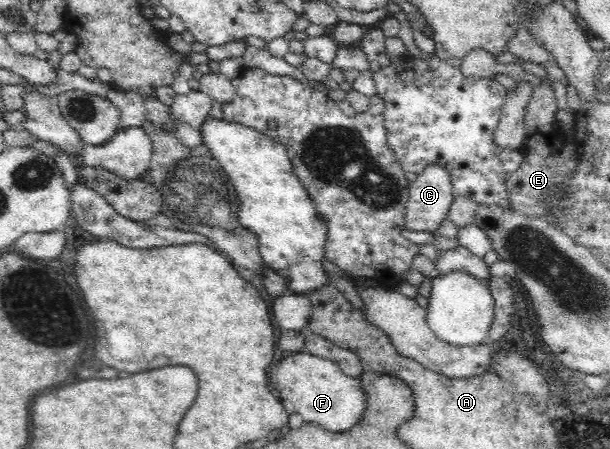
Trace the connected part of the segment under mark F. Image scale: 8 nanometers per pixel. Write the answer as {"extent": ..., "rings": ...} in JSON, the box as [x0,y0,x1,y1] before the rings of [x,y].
{"extent":[272,351,366,433],"rings":[[[300,351],[286,355],[276,367],[278,373],[272,374],[274,391],[285,403],[290,401],[290,407],[300,413],[304,423],[319,425],[332,433],[342,433],[362,422],[366,411],[366,392],[362,382],[360,378],[342,373],[336,362]]]}

